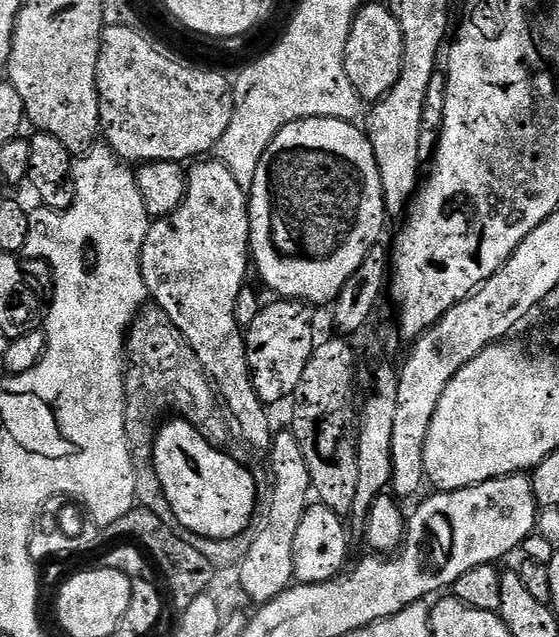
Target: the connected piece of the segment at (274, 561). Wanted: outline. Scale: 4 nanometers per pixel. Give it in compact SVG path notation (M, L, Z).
M278 430L274 434L273 446L269 448L267 458L273 466L273 496L269 499L269 512L266 513L265 524L254 537L245 560L240 560L239 563L243 589L257 605L269 603L279 597L279 593L283 593L294 582L295 533L299 530L299 521L303 521L305 508L310 506L313 491L307 457L303 457L303 449L292 430Z

